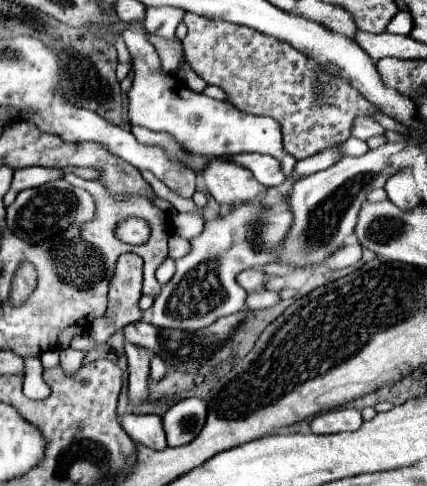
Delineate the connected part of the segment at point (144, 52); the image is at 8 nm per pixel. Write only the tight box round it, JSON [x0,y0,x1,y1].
[122,22,296,176]

